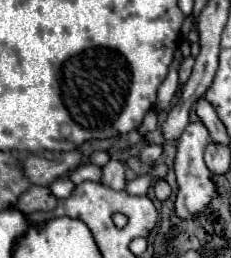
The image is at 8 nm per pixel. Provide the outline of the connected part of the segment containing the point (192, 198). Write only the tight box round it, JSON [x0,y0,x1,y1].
[175,121,215,219]

